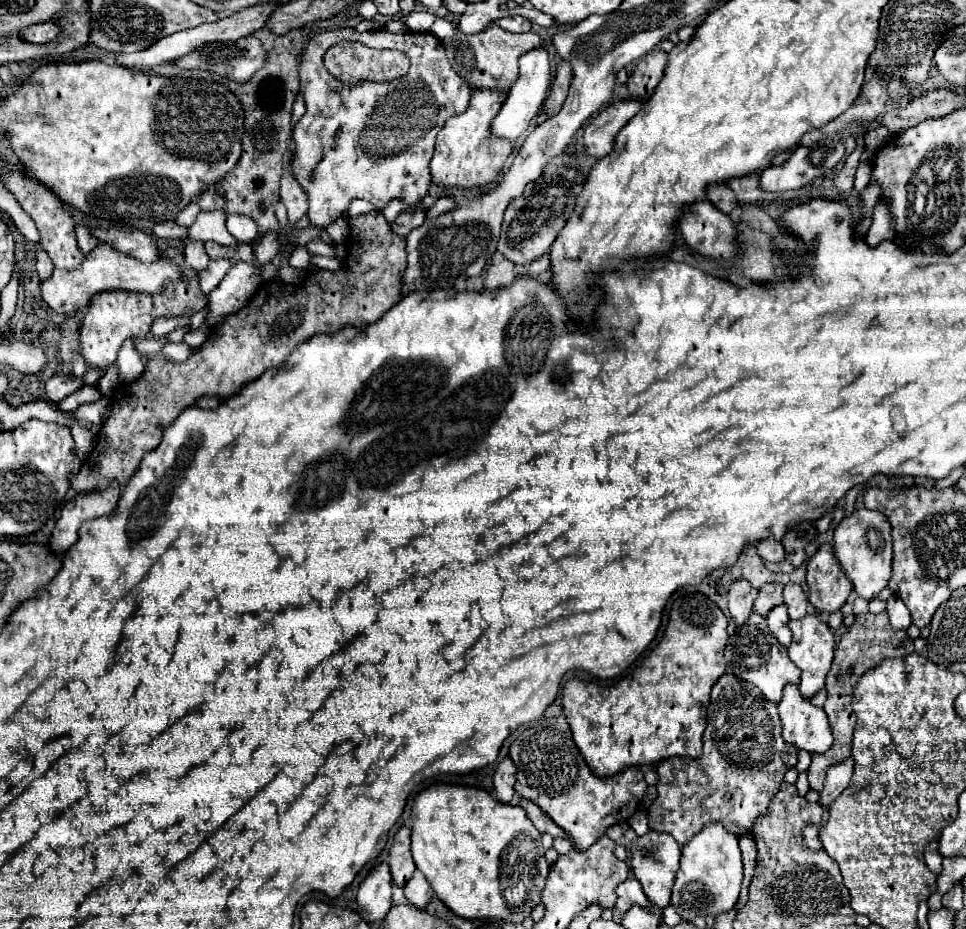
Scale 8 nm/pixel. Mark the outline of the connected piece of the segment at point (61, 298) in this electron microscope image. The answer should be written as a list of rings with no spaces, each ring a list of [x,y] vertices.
[[[107,244],[95,246],[83,260],[81,268],[73,270],[55,270],[55,274],[41,284],[41,296],[43,300],[61,314],[73,316],[77,310],[85,308],[89,300],[105,290],[135,290],[135,292],[159,292],[163,288],[165,280],[177,280],[181,276],[181,270],[169,262],[169,260],[157,260],[153,264],[143,264],[135,258],[123,256],[121,252],[113,250]]]

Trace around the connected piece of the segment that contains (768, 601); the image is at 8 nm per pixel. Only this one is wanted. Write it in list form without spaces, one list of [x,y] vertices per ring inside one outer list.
[[[765,584],[755,598],[755,612],[767,616],[771,608],[783,604],[783,584]]]

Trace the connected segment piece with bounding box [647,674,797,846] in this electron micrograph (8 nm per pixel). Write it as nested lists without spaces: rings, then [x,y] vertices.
[[[723,674],[711,690],[703,754],[697,760],[667,758],[657,764],[659,796],[647,814],[649,828],[669,832],[681,846],[713,820],[743,836],[767,812],[771,798],[779,792],[783,774],[795,764],[797,748],[781,738],[777,704],[767,702],[753,684]]]

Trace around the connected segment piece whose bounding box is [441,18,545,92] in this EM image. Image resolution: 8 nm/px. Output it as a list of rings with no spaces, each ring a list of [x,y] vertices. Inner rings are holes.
[[[457,18],[453,20],[455,34],[453,38],[441,40],[449,64],[455,68],[455,72],[465,78],[473,88],[489,88],[489,90],[499,90],[499,92],[509,92],[509,88],[517,80],[517,60],[523,52],[529,52],[531,48],[545,46],[545,42],[537,34],[515,34],[515,32],[505,32],[499,28],[495,22],[491,22],[483,32],[479,34],[463,34],[459,30]]]

